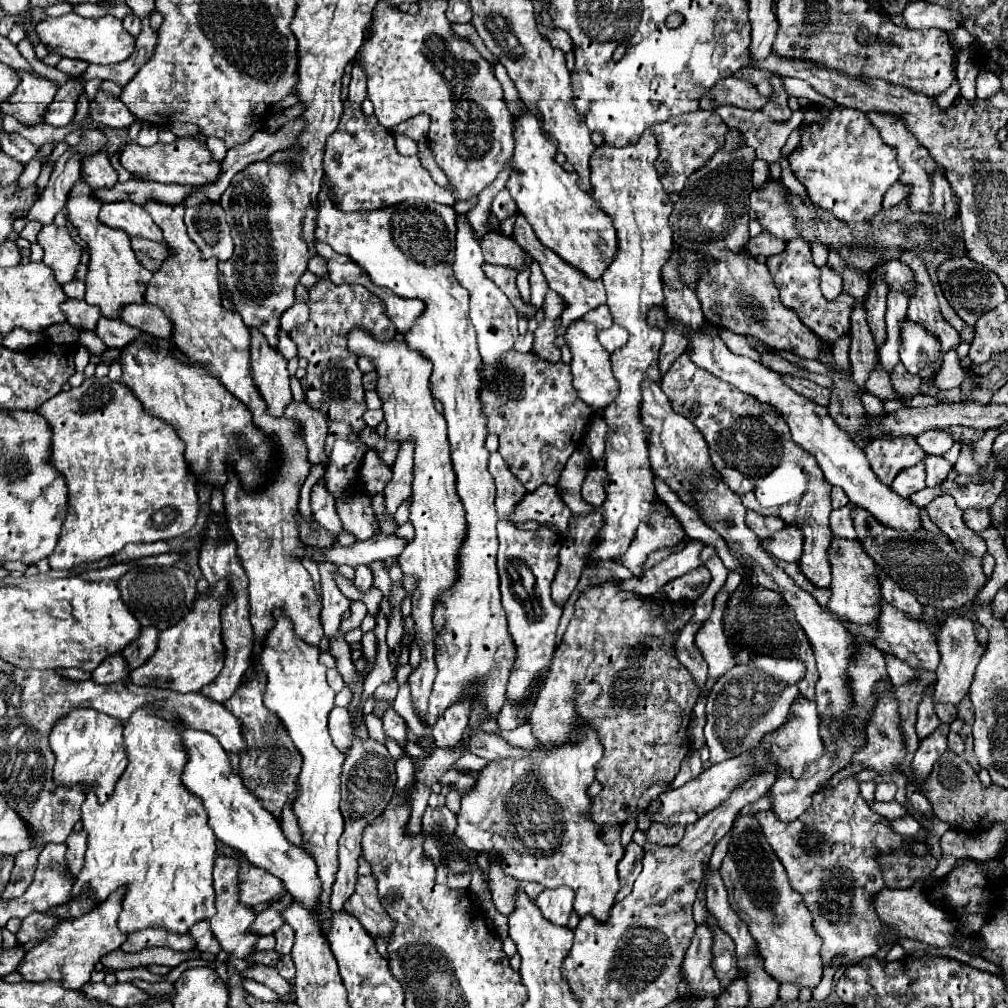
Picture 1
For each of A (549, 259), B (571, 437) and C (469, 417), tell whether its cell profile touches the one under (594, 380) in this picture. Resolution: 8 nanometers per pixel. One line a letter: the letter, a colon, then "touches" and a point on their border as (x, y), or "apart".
A: touches (571, 325)
B: touches (577, 392)
C: apart

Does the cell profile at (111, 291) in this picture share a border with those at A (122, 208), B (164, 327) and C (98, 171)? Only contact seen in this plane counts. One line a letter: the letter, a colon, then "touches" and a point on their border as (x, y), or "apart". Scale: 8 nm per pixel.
A: touches (109, 226)
B: touches (129, 305)
C: touches (85, 182)

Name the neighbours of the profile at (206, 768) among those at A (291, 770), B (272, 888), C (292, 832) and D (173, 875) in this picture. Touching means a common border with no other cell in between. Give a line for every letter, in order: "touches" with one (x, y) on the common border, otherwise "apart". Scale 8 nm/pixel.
A: touches (257, 798)
B: touches (252, 862)
C: touches (286, 837)
D: touches (188, 790)

